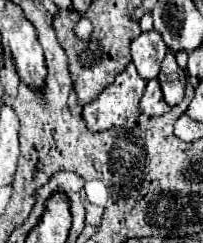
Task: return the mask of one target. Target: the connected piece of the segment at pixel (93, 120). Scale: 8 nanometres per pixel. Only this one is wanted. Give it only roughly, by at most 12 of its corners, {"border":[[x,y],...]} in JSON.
{"border":[[133,62],[93,102],[87,128],[133,128],[147,80]]}

